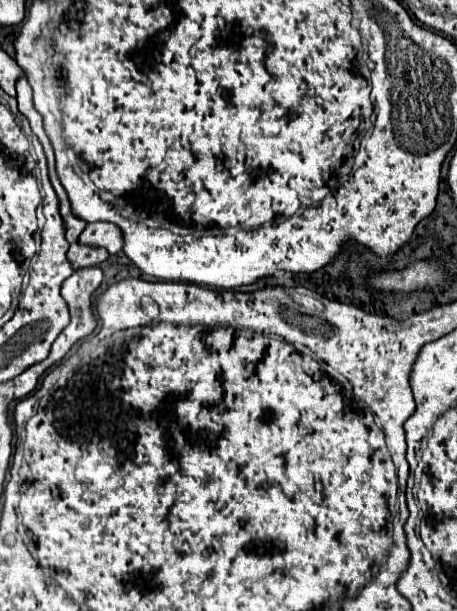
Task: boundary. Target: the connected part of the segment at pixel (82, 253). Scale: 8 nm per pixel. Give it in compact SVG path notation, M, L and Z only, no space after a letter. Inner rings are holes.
M73 242L69 246L69 252L67 252L67 258L71 260L71 264L75 268L79 268L79 266L97 266L107 256L109 254L107 254L105 248L93 248L93 246L85 246L81 242Z

